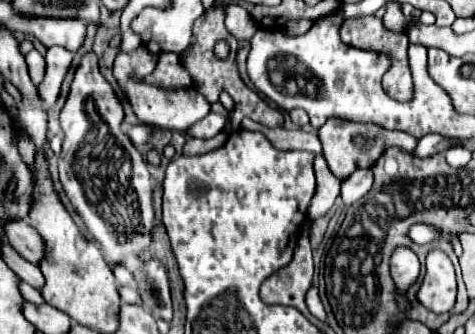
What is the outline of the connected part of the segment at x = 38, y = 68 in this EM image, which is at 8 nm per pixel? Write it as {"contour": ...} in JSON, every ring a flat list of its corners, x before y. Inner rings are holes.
{"contour":[[33,49,31,53,25,55,25,59,27,59,27,67,29,67,29,75,31,75,33,85,39,85,45,77,45,57,37,49]]}

